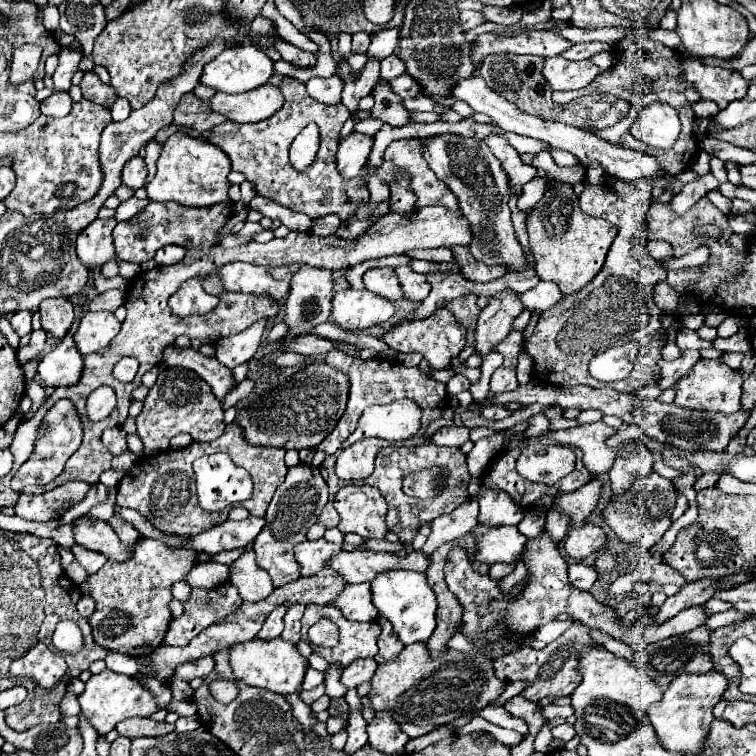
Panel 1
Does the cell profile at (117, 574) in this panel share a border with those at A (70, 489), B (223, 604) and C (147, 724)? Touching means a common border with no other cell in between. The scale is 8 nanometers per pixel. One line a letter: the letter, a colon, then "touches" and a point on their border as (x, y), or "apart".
A: apart
B: touches (166, 630)
C: apart

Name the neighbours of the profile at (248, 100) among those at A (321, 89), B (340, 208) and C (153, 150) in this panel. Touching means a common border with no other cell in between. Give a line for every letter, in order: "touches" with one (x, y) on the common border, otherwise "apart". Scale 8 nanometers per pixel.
A: apart
B: touches (264, 118)
C: apart

